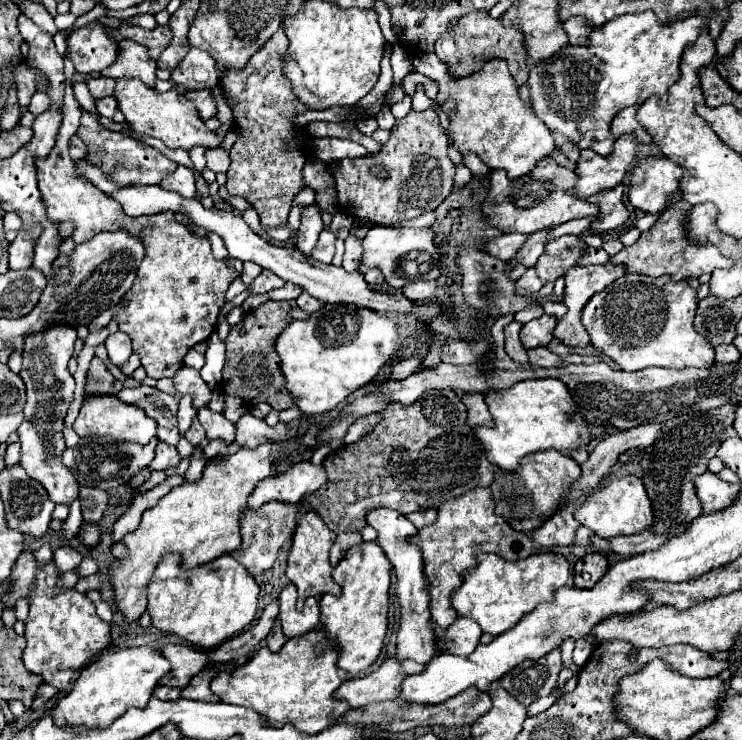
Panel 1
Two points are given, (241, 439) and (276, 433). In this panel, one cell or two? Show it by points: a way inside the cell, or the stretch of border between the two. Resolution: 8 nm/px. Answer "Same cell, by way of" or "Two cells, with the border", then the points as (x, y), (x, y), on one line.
Same cell, by way of (244, 436)

